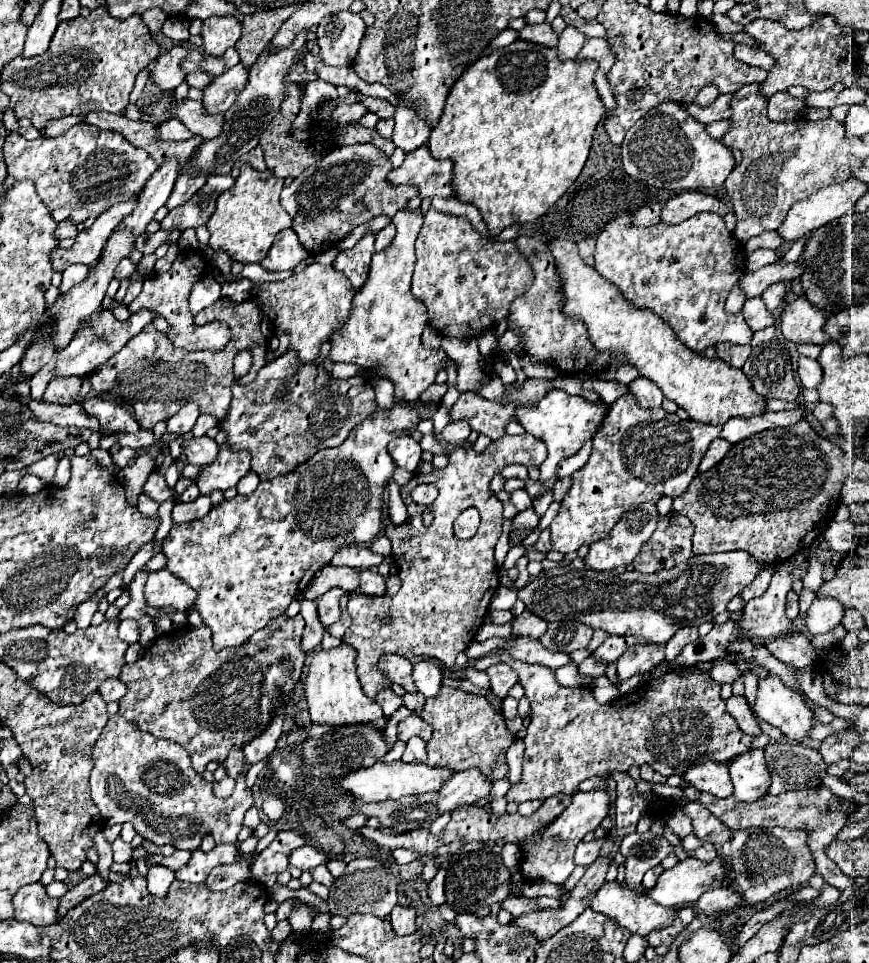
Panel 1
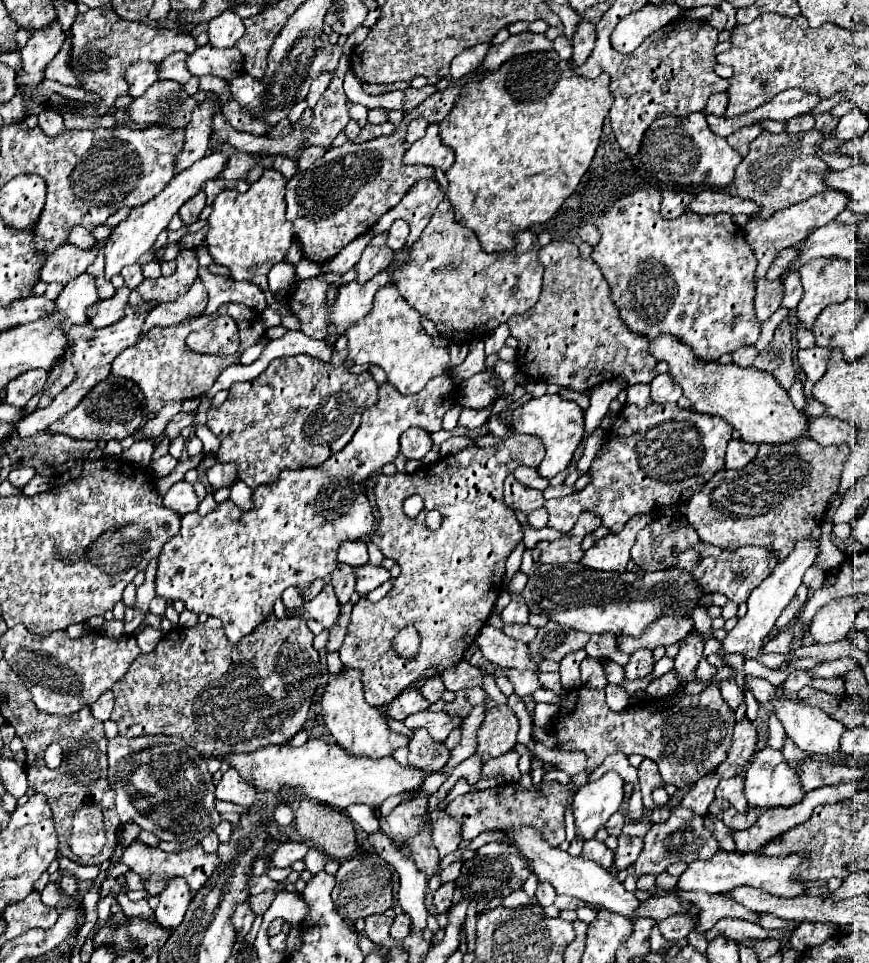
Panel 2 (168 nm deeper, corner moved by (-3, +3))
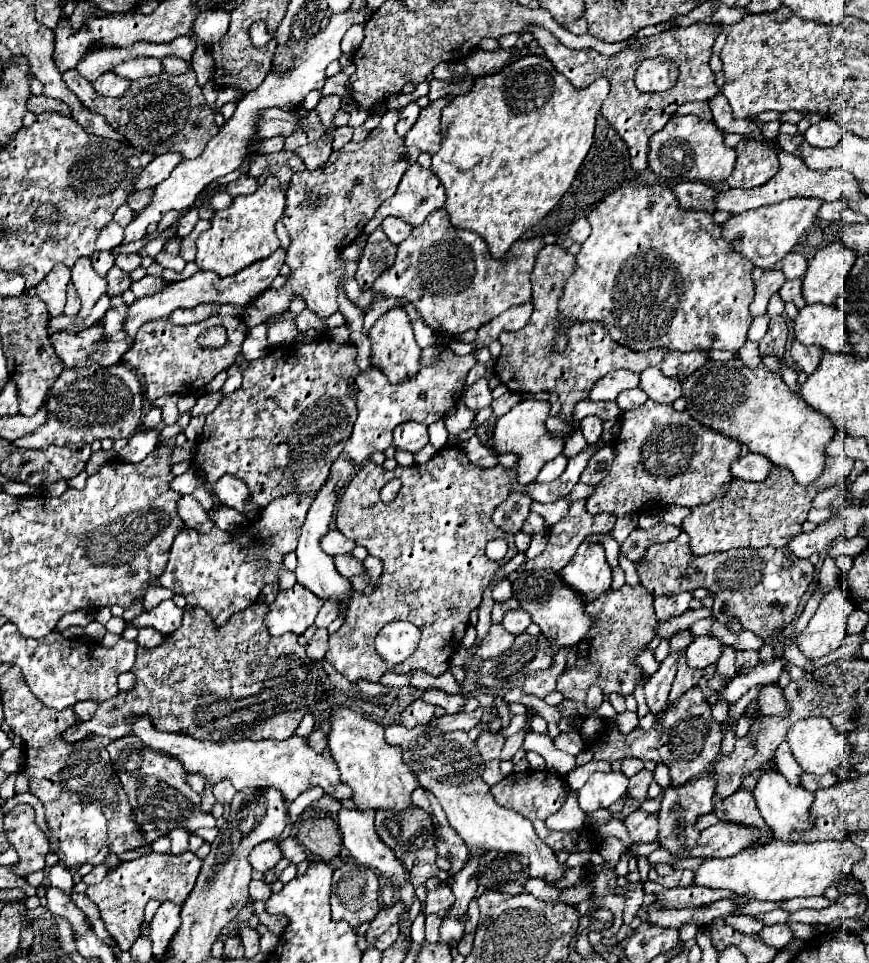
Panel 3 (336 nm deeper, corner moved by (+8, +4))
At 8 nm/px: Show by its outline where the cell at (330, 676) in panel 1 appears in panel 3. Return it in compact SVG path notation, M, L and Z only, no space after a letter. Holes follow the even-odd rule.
M340 706L332 712L330 752L340 768L340 780L352 788L352 800L358 810L396 810L404 812L414 806L412 792L418 788L416 776L404 766L400 748L384 740L384 728L354 710Z

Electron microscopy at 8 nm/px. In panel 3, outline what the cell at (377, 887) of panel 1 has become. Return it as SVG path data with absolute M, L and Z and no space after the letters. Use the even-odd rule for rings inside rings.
M344 864L334 870L332 882L332 920L348 922L358 928L380 912L378 874L362 864Z

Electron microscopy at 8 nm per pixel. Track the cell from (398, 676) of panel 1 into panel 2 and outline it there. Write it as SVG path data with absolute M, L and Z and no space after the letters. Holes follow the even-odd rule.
M431 675L431 677L427 677L427 679L425 679L425 683L423 683L423 687L419 689L419 693L421 693L427 701L435 703L435 701L439 701L439 699L441 699L443 689L445 689L445 687L443 687L441 677L439 677L439 675Z

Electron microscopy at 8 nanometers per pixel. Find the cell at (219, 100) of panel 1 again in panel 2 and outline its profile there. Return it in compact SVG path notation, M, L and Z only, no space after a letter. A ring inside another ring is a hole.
M211 93L211 97L199 103L195 113L191 113L191 125L185 129L185 147L175 163L177 173L189 169L195 161L205 157L211 139L211 113L215 113L215 109L221 105L223 97L219 93Z

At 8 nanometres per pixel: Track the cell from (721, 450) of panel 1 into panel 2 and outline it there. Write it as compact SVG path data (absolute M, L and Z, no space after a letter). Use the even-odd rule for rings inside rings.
M731 439L727 443L727 453L725 453L725 467L727 469L741 469L745 467L753 457L755 457L755 451L757 445L753 443L745 443L745 441L739 441L739 439Z

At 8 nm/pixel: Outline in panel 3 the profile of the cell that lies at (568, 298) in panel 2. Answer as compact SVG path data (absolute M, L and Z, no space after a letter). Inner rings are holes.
M548 244L540 250L534 270L532 270L532 300L534 300L534 312L526 326L522 326L516 332L502 332L500 344L502 352L496 358L494 374L500 378L502 384L508 386L508 390L518 394L536 394L536 392L556 392L558 402L562 404L558 416L566 420L568 424L574 422L574 406L580 400L588 400L592 386L606 376L612 370L632 370L640 374L642 370L650 366L658 366L666 376L690 376L698 368L702 368L706 362L710 362L710 356L706 350L692 350L692 352L672 352L672 350L648 350L648 352L634 352L630 348L624 348L616 344L608 328L598 322L584 322L584 324L572 324L568 326L568 348L562 354L552 352L552 340L558 330L558 302L562 296L562 288L566 280L570 278L574 270L576 258L564 250L560 244Z

